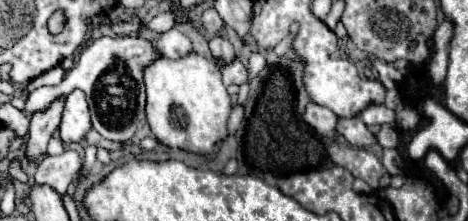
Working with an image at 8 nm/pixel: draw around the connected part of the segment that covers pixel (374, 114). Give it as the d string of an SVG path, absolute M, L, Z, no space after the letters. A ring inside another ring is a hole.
M368 106L364 108L358 118L366 124L366 126L382 126L382 124L392 124L394 122L394 110L386 108L386 106Z

